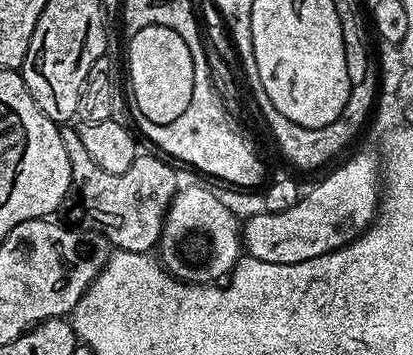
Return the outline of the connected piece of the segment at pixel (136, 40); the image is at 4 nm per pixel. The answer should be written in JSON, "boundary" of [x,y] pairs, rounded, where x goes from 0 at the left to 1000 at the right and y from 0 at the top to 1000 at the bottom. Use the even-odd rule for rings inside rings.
{"boundary":[[[370,70],[322,96],[305,118],[322,293],[346,293],[346,315],[366,338],[414,338],[414,327],[441,315],[462,270],[462,158],[453,158],[443,113],[409,73]]]}

